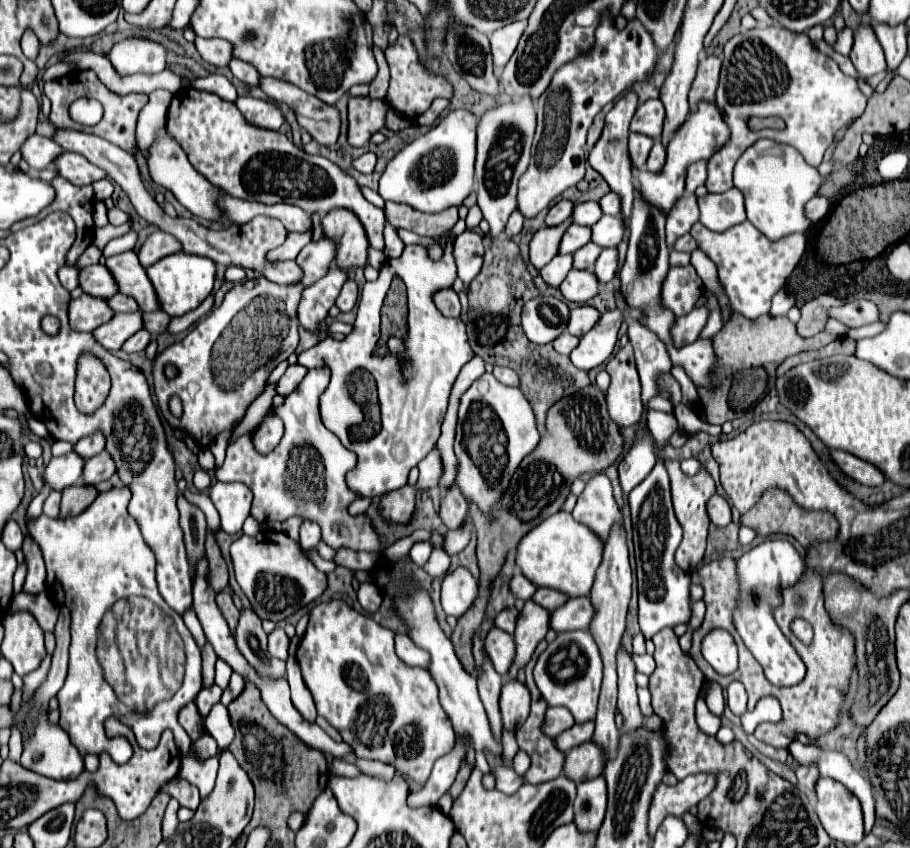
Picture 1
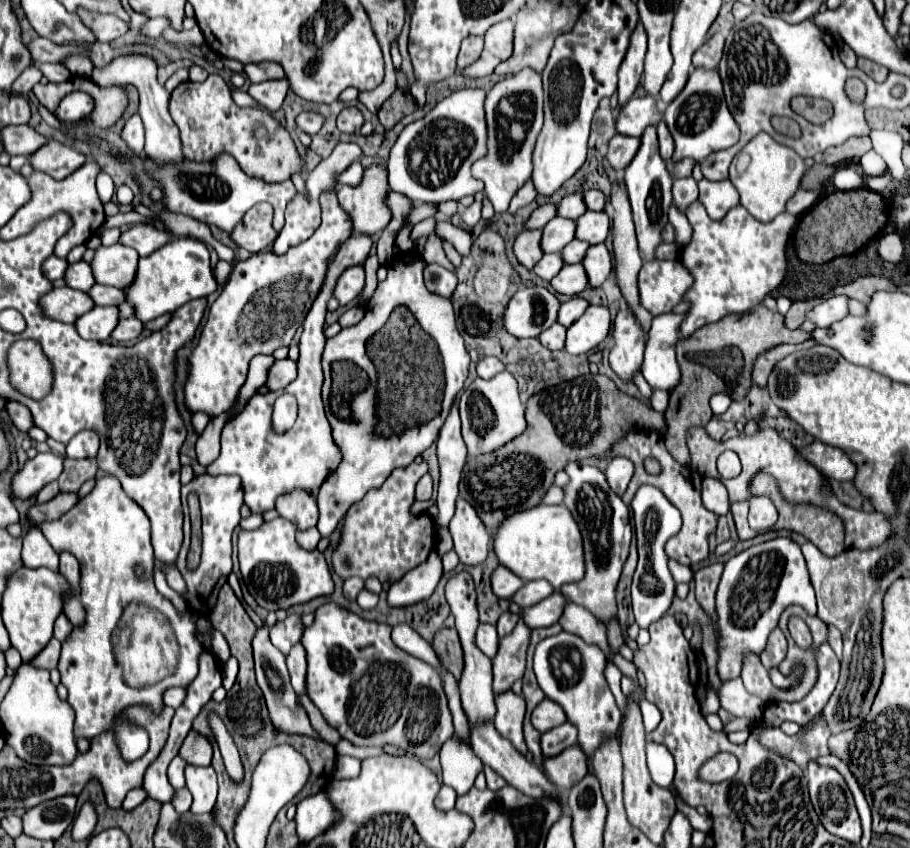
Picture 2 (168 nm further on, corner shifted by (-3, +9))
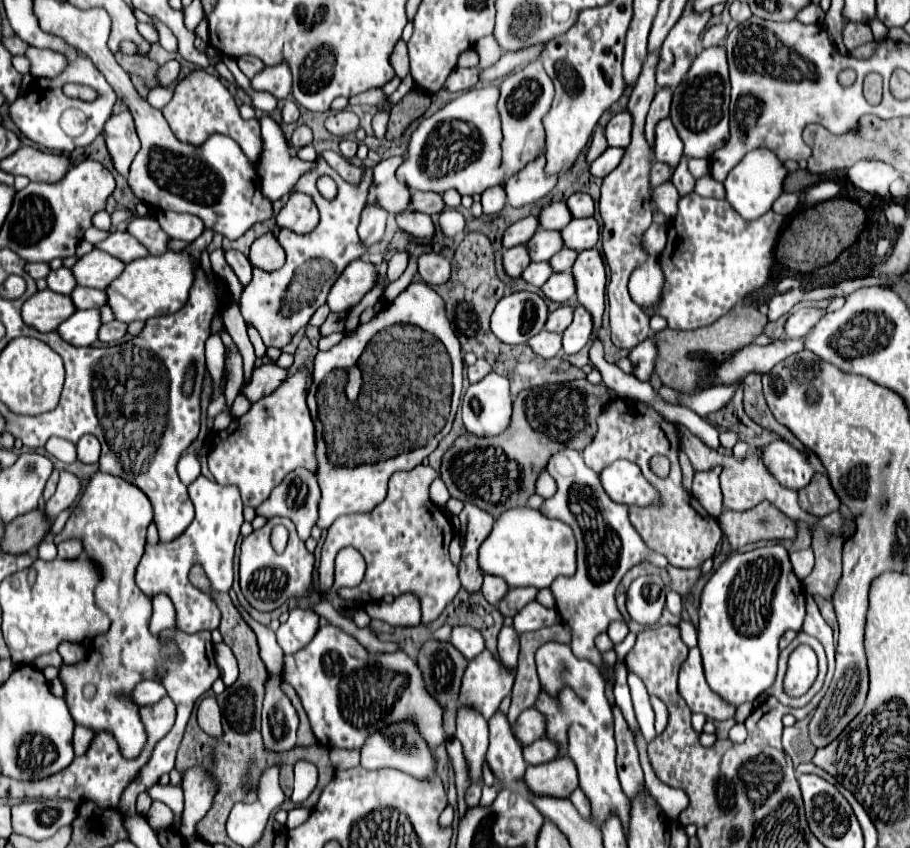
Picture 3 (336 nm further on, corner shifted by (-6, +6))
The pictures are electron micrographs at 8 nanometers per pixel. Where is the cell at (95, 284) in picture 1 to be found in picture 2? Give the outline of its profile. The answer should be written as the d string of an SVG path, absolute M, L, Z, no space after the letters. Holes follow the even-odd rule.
M83 260L75 262L75 264L69 264L63 280L65 280L65 284L69 288L83 290L83 292L87 292L95 284L95 278L91 274L91 266L87 262L83 262Z

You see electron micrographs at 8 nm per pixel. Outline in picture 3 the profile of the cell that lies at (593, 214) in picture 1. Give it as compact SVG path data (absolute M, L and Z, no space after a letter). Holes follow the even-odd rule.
M558 201L558 203L548 205L548 207L538 215L538 219L540 219L540 227L562 231L562 229L572 221L572 213L570 213L566 201Z

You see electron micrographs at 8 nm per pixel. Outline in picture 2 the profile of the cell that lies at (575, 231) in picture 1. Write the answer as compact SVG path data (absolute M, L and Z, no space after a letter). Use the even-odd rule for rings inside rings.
M555 216L555 220L551 220L551 224L545 224L543 228L541 248L545 254L561 252L573 238L575 238L575 222Z

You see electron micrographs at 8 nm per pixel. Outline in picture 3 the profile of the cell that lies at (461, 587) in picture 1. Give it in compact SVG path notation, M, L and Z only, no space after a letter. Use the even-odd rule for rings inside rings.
M460 705L456 737L464 747L464 755L470 765L472 783L478 781L482 775L482 763L488 751L488 735L490 735L488 721L482 717L482 713L470 705Z

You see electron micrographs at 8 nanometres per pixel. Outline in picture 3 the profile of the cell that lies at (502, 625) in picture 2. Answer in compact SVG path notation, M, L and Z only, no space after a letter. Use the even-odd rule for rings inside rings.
M512 625L502 627L498 635L498 655L506 667L516 667L518 663L518 649L520 649L520 637L514 631Z

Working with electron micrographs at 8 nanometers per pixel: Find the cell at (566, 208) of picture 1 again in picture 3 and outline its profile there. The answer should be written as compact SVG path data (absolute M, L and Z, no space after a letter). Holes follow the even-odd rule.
M534 215L524 217L522 221L510 225L510 227L506 229L506 233L504 233L504 239L502 239L504 249L510 249L510 247L514 247L514 245L526 243L528 239L534 237L534 233L536 233L538 227L540 227L540 221L538 221L538 217L534 217Z

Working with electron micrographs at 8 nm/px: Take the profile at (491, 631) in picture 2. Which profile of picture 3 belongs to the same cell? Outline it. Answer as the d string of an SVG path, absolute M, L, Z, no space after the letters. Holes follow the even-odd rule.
M454 627L450 643L454 643L454 647L458 647L458 651L468 661L474 659L474 657L478 657L482 653L482 649L486 649L482 633L476 631L474 627Z

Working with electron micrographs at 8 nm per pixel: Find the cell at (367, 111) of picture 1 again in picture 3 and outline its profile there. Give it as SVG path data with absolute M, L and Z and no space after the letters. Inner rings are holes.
M338 111L338 113L332 113L324 125L330 133L346 137L348 133L354 133L360 127L360 119L352 111Z

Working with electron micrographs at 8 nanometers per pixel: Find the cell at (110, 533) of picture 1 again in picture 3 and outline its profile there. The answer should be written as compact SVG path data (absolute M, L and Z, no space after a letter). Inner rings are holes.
M96 473L88 487L84 489L78 507L66 521L66 527L54 535L54 543L62 543L68 539L78 539L82 541L84 553L88 559L98 567L100 571L100 583L96 587L96 607L104 611L110 617L110 629L102 635L98 635L92 641L92 647L88 649L88 655L84 661L78 661L74 665L60 665L60 681L66 687L66 703L70 707L70 713L76 721L76 725L82 725L86 729L92 729L94 733L112 733L114 739L118 741L120 753L124 759L136 759L144 745L146 745L146 729L140 719L140 707L132 699L132 691L136 689L138 683L142 681L158 681L158 671L164 669L166 661L178 659L180 649L176 647L174 641L162 643L160 635L150 633L150 617L152 617L152 599L148 595L142 595L134 583L134 571L138 565L138 559L144 555L144 545L146 545L146 529L153 520L153 509L148 501L148 497L138 491L132 483L126 483L124 479L106 475L106 473Z

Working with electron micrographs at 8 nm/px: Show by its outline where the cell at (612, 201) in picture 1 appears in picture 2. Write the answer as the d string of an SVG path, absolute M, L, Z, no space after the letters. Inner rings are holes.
M585 190L583 202L587 204L589 210L603 210L605 208L605 196L599 190Z

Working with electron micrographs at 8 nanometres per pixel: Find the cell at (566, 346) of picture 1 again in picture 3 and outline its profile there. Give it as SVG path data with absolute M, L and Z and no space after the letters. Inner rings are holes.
M540 331L538 335L534 335L528 345L538 353L542 355L544 359L548 357L556 357L562 349L562 335L558 333L550 333L550 331Z

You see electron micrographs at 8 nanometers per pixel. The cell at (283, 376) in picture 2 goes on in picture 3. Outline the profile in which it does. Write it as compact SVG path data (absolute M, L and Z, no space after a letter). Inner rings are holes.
M270 363L270 365L260 365L254 369L252 373L252 381L242 389L242 393L254 403L254 401L260 401L264 395L270 395L274 393L282 381L288 377L288 369L282 369L278 367L276 363Z

